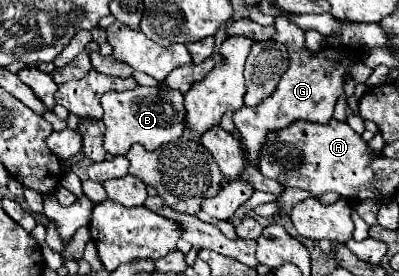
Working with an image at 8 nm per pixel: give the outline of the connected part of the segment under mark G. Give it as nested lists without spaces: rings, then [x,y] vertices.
[[[278,16],[274,26],[276,26],[274,40],[282,42],[290,48],[290,66],[284,72],[284,76],[280,78],[276,90],[264,102],[260,102],[258,106],[242,106],[232,116],[232,120],[236,124],[236,134],[242,138],[244,146],[246,146],[248,162],[252,162],[252,166],[256,166],[256,170],[260,170],[260,150],[270,132],[284,130],[296,120],[326,124],[332,118],[336,100],[342,94],[346,70],[350,68],[350,64],[360,60],[360,54],[356,50],[348,50],[344,46],[338,50],[324,48],[320,54],[314,56],[304,48],[304,32],[296,24]]]

